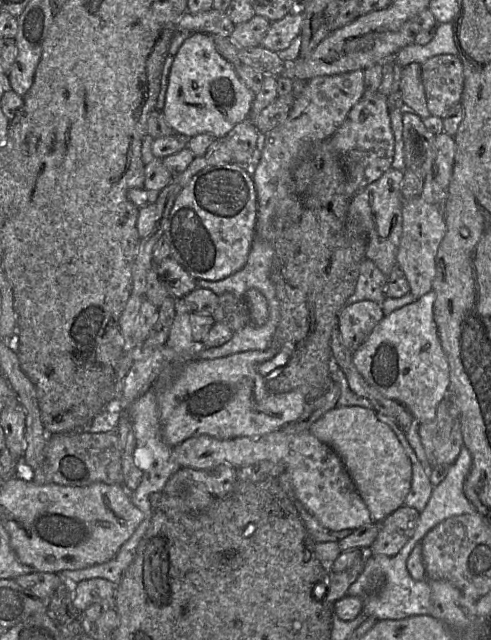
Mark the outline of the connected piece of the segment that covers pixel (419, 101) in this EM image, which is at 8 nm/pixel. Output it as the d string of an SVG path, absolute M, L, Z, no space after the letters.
M411 63L403 67L398 90L402 95L404 107L409 111L411 110L421 119L431 115L421 78L421 64Z

